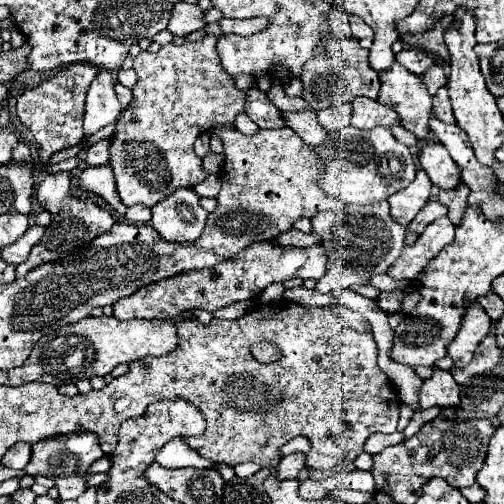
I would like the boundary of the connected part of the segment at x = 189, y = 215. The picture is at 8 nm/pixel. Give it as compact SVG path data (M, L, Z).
M180 189L164 203L152 207L152 227L162 239L172 243L192 243L204 231L204 221L208 211L198 203L198 193L194 189Z

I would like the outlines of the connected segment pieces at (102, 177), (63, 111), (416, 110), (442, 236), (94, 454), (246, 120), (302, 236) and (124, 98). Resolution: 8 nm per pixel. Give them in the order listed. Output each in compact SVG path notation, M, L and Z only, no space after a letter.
M110 165L100 167L88 167L80 175L80 189L88 189L100 197L104 197L118 215L126 213L126 205L120 201L120 195L116 191L116 179Z
M78 63L60 69L52 79L40 83L36 89L30 89L18 97L18 119L32 131L38 143L38 161L46 165L50 157L62 149L78 145L84 139L83 119L84 101L90 83L100 73L98 67Z
M394 61L388 71L380 73L380 83L378 101L392 107L400 115L402 125L414 133L418 141L424 141L430 133L428 119L432 115L432 97L422 79Z
M440 217L434 223L430 223L424 233L418 237L418 241L412 247L404 247L402 255L388 267L388 275L394 281L408 279L416 281L424 267L434 259L446 245L450 245L454 239L454 223L448 217Z
M80 433L56 435L56 437L36 441L32 445L32 457L30 457L28 465L24 467L24 471L32 477L44 475L44 477L52 479L56 483L58 491L60 491L60 499L76 499L76 497L82 495L82 489L88 481L88 477L86 477L88 467L94 461L98 461L100 457L104 457L104 453L98 445L96 435L80 435Z
M242 113L242 115L236 117L236 129L240 133L244 133L244 135L256 135L260 131L260 127L246 113Z
M290 229L284 235L278 235L274 241L280 243L280 247L310 247L320 243L320 237L316 233L302 233L302 231Z
M116 83L116 95L118 95L118 101L122 105L122 113L130 107L130 101L132 101L132 91L120 83Z

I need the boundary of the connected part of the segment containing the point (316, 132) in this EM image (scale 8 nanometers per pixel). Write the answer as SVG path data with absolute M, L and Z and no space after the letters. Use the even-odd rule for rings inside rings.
M282 111L282 119L308 145L322 145L328 139L328 131L320 127L314 111Z

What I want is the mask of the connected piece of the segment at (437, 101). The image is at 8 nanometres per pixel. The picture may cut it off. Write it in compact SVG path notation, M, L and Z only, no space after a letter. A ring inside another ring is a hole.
M440 87L438 93L434 95L434 115L444 123L454 123L454 115L452 115L452 107L450 107L446 87Z

